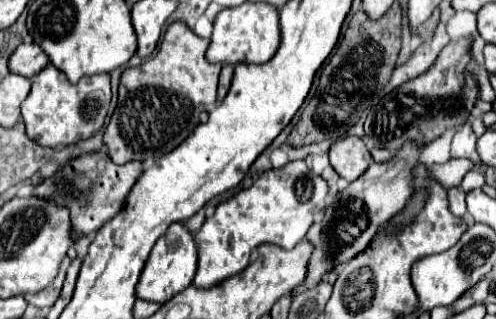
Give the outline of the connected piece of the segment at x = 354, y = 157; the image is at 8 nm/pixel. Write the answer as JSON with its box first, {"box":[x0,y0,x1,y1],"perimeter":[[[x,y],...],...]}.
{"box":[330,137,372,183],"perimeter":[[[360,137],[338,139],[330,147],[330,165],[348,183],[356,181],[372,163],[372,157]]]}

